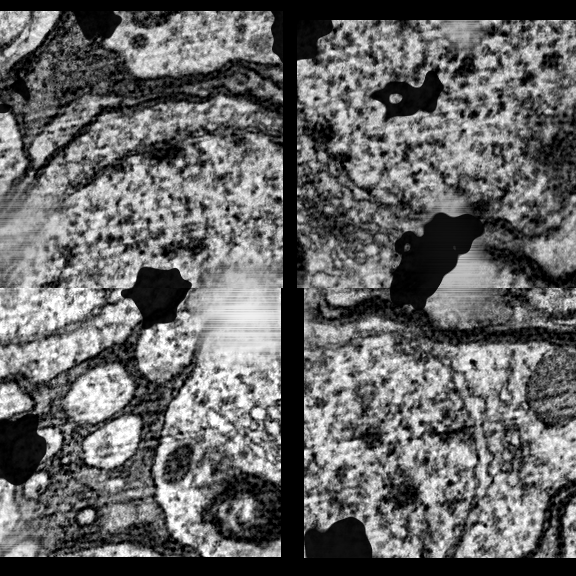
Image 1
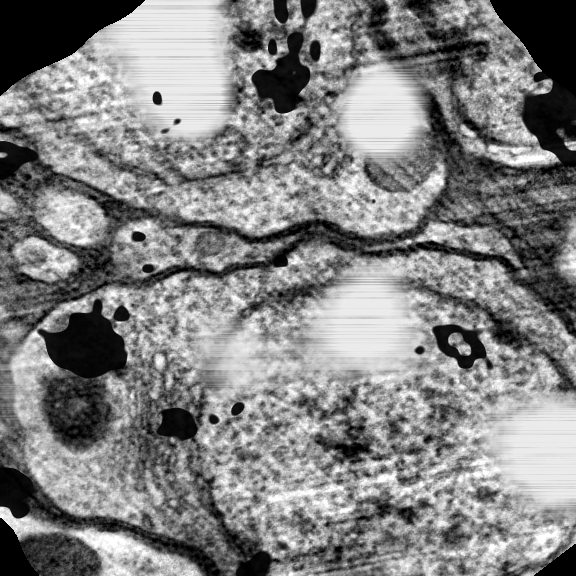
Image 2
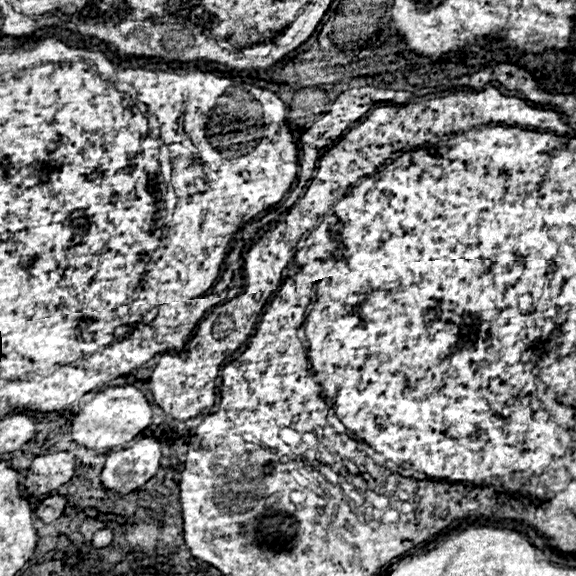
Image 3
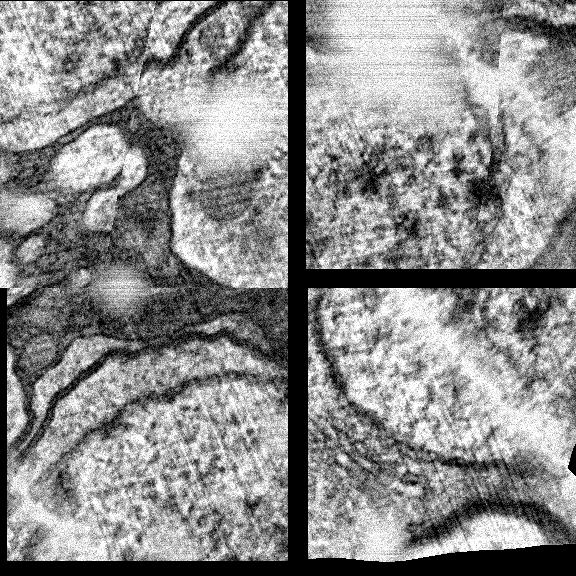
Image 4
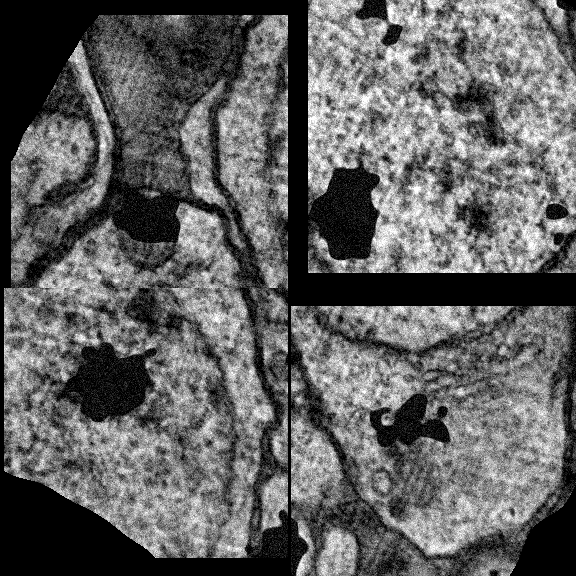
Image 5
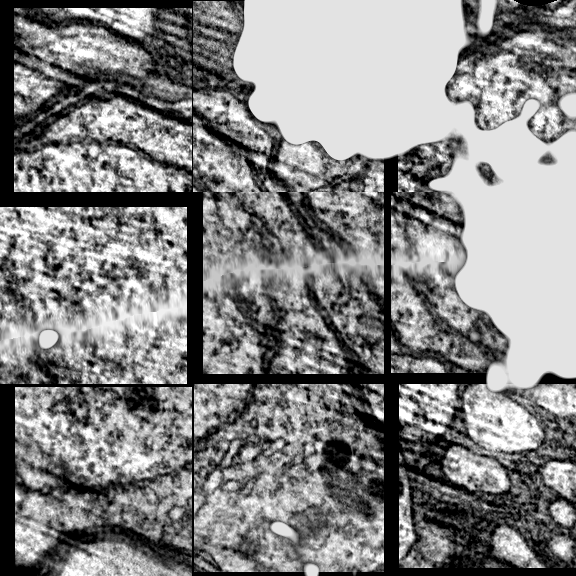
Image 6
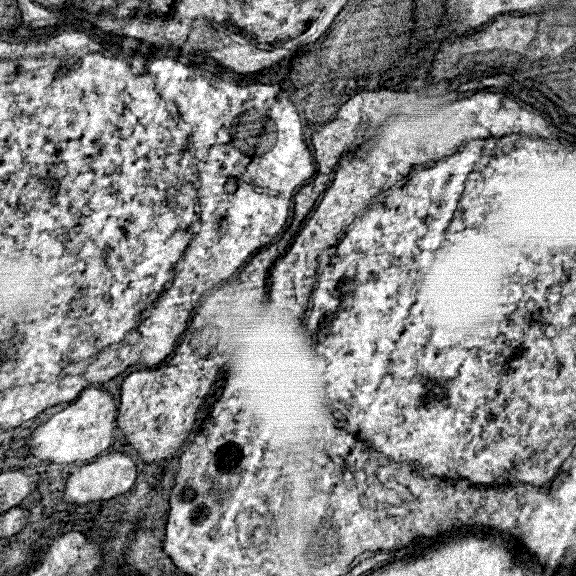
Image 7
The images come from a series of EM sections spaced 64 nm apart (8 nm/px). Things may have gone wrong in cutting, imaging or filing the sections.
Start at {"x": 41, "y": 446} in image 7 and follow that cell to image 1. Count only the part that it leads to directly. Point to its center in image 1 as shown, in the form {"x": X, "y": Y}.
{"x": 105, "y": 389}

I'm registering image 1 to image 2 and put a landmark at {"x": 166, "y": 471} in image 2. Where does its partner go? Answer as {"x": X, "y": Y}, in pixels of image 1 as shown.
{"x": 368, "y": 227}

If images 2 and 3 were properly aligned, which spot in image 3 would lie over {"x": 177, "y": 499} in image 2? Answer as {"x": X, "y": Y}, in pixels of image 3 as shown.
{"x": 406, "y": 504}

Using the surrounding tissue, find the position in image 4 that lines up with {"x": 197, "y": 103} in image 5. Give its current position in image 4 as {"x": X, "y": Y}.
{"x": 107, "y": 339}

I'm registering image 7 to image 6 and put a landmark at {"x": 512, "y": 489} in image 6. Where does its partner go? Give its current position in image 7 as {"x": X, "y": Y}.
{"x": 66, "y": 496}

